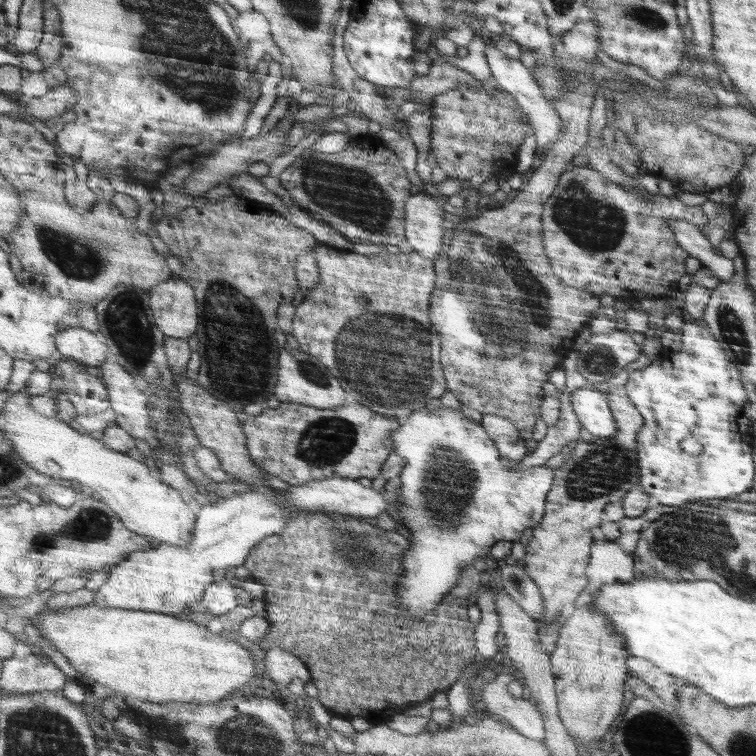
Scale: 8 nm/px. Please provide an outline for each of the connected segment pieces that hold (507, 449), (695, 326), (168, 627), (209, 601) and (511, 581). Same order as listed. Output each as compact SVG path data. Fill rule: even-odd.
M482 414L481 423L487 434L500 450L500 456L511 461L512 466L519 464L526 457L524 439L519 429L507 418L496 414Z
M695 321L685 323L681 331L684 346L678 352L664 350L659 360L652 361L647 368L629 373L625 385L627 396L643 416L644 426L636 438L640 486L649 496L658 498L661 505L678 506L692 500L704 498L732 498L742 492L748 492L755 484L755 462L752 462L750 450L750 428L752 422L744 416L744 404L748 402L746 390L740 384L740 374L720 344L714 340L714 334ZM684 438L696 438L704 450L698 456L690 456L680 447Z
M95 602L92 605L74 609L62 608L62 610L57 611L56 613L48 613L43 609L38 615L42 615L42 618L40 618L40 622L36 624L36 628L46 633L46 637L48 637L58 649L62 650L64 655L68 656L68 659L76 666L76 669L80 670L83 676L90 676L90 678L94 678L98 680L98 682L116 689L118 696L135 699L136 701L147 700L152 703L180 701L181 703L210 704L210 702L218 702L220 699L230 698L234 692L243 692L243 689L256 678L256 662L254 662L252 654L250 654L244 646L240 646L235 637L232 640L220 638L220 634L212 633L207 629L206 625L196 624L194 621L189 621L186 617L180 618L176 615L163 614L162 612L100 607L97 606Z
M226 579L210 581L200 602L204 612L219 618L235 610L239 606L237 602L239 589L237 587L232 586L230 581Z
M506 565L500 572L502 589L508 591L508 595L528 613L535 621L543 620L544 612L542 594L538 590L538 584L532 580L532 576L525 568L517 565Z

